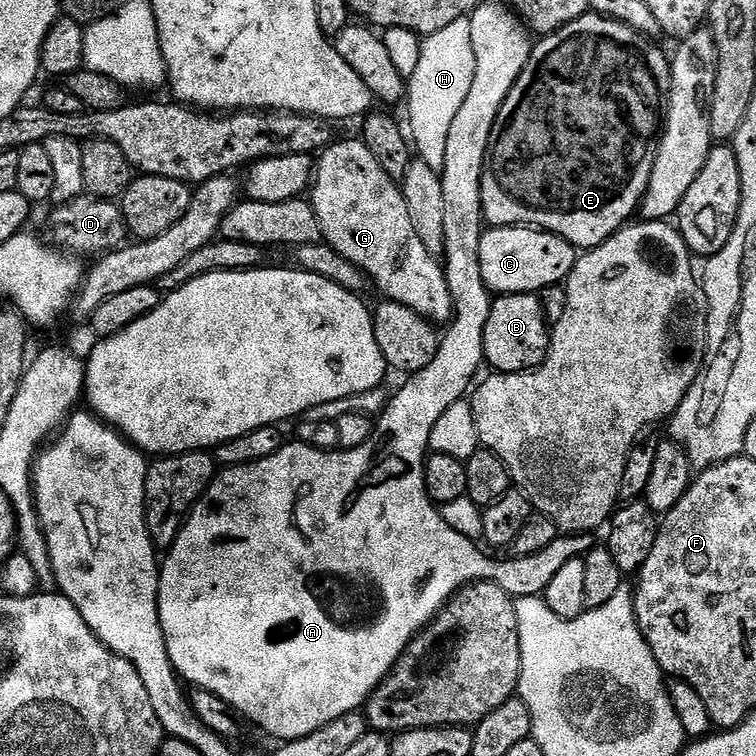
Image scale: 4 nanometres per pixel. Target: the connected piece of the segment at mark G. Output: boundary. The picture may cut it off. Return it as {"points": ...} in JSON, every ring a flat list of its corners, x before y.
{"points":[[363,139,339,140,319,153,310,189,310,203,314,214,318,214,323,243,329,244,338,254,342,254,342,258,361,268,369,281,385,292,383,295,387,299,410,306,410,310,437,326,447,325,452,318,452,299,450,286,446,286,444,265,430,254,430,250,426,250,426,246,422,246,422,238,418,238,418,230,414,230,414,222,410,222,410,210,406,210,399,183,392,180,382,166,378,166,378,158,370,154]]}

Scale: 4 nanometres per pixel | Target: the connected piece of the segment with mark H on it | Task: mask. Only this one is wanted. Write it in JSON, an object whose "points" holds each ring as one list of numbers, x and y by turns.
{"points":[[467,18,450,22,450,26,438,30,438,34,423,37,422,58,418,58,418,67,406,80,406,128,415,155,435,172,443,172,446,166,446,137,462,102,466,102,466,94,470,94,475,69,474,42,470,38]]}

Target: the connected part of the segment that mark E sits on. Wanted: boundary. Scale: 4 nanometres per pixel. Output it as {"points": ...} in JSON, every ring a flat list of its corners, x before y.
{"points":[[591,10,579,16,574,22,562,26,557,32,547,33,535,41,522,74,518,74,518,82,514,82,506,102,502,102,502,110,498,110,494,130,490,134,488,156,484,160,482,174,482,210,489,225,498,228,517,226,539,228,562,237,577,250,587,250,597,248,599,244,609,240,637,215,654,170,658,137,662,132,662,105,667,101,668,92,672,88,669,53,667,51,664,53,656,43,655,39,643,36,638,30,612,19,611,16,600,16]]}

